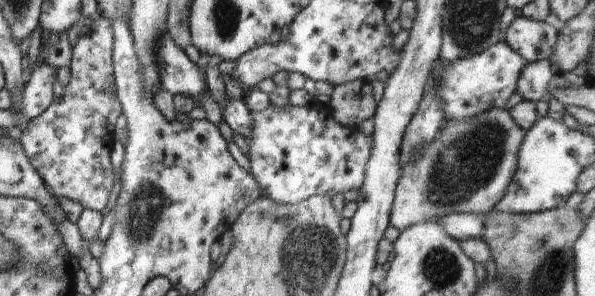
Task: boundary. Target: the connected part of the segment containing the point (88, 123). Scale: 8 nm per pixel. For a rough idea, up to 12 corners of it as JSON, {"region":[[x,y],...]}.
{"region":[[113,30],[72,49],[64,94],[19,138],[54,198],[102,214],[122,114]]}

